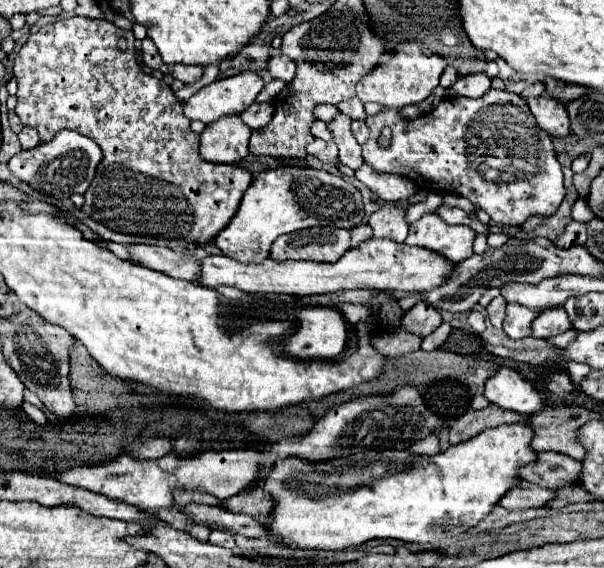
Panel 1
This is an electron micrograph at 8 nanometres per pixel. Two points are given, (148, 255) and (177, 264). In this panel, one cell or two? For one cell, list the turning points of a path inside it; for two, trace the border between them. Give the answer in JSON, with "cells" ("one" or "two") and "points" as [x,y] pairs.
{"cells":"one","points":[[163,263]]}

